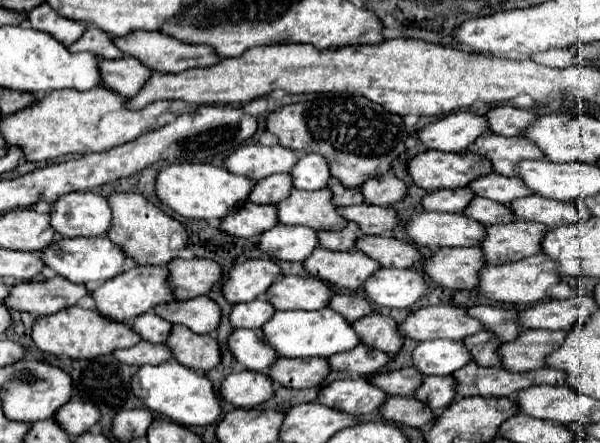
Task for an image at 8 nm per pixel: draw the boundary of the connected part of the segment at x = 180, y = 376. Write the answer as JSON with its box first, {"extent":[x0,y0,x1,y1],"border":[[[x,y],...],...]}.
{"extent":[133,360,221,426],"border":[[[177,360],[157,366],[141,366],[133,376],[133,392],[151,412],[163,414],[183,426],[207,426],[221,416],[221,396],[215,392],[213,382],[205,374],[199,374]]]}

